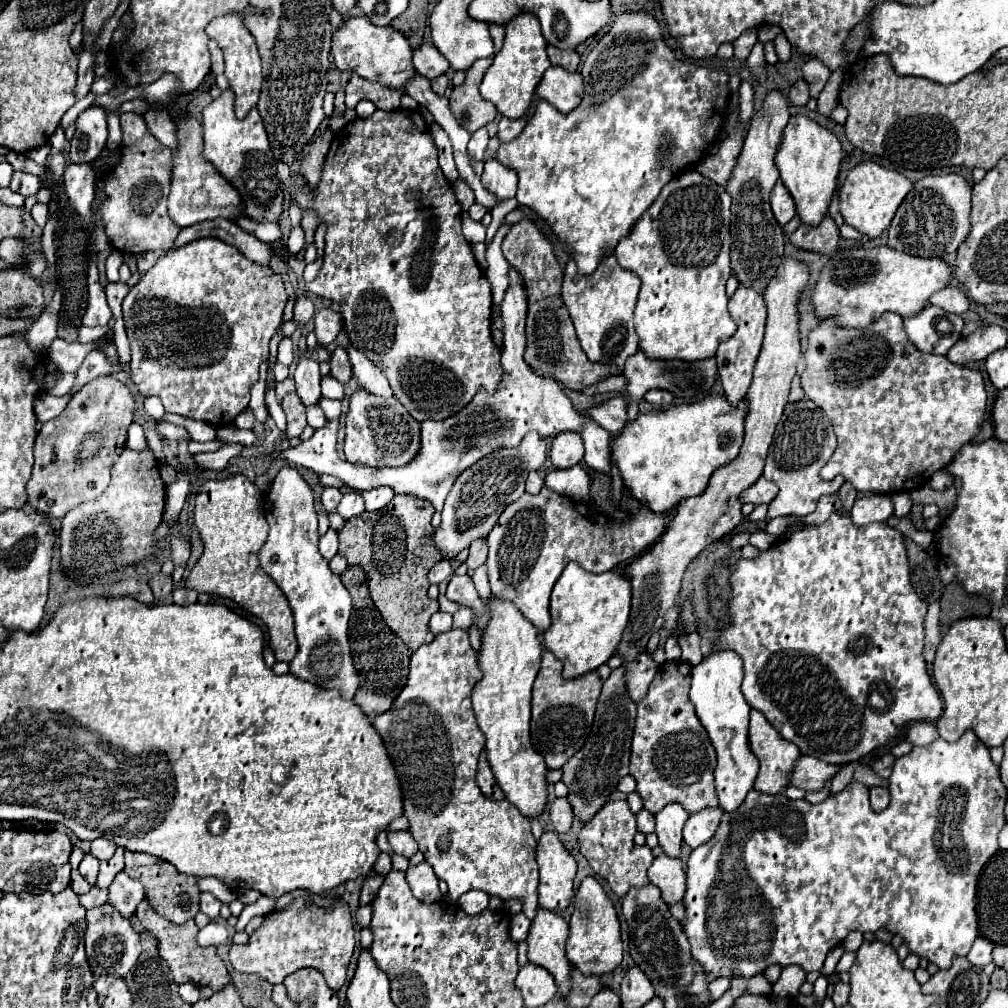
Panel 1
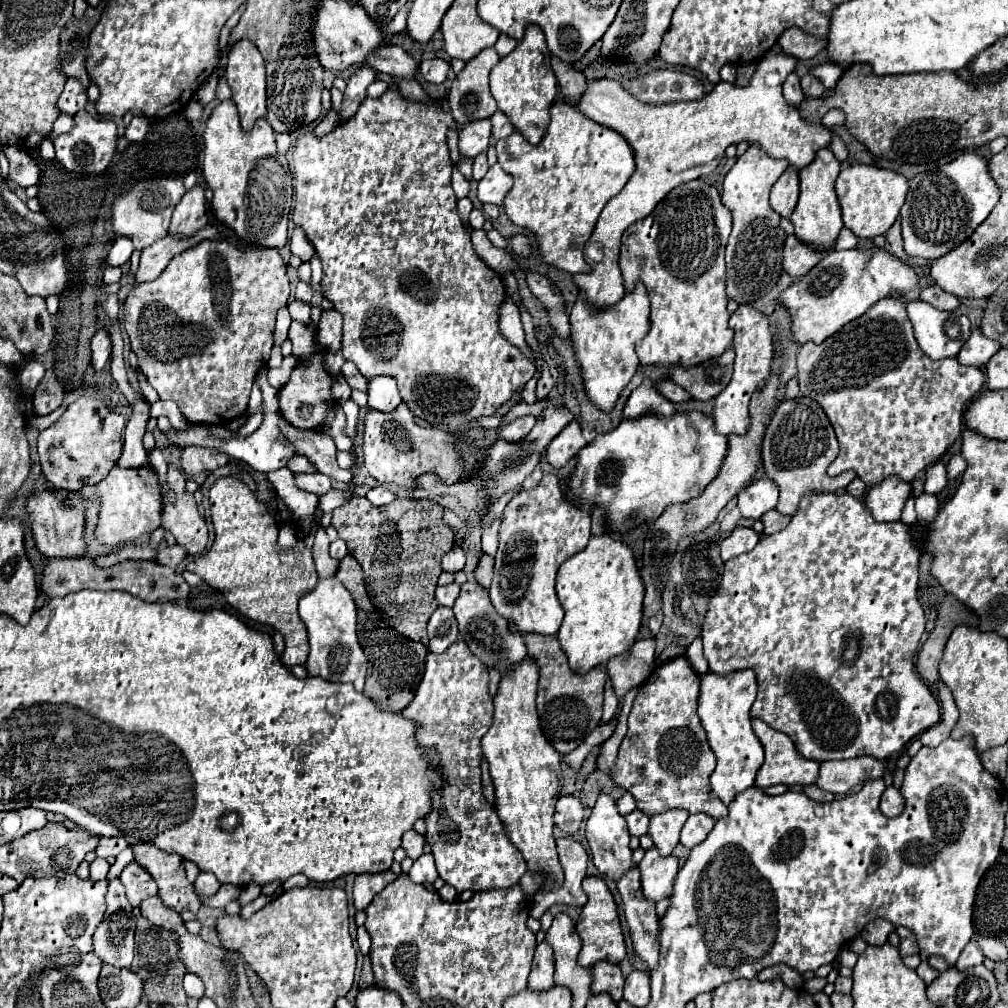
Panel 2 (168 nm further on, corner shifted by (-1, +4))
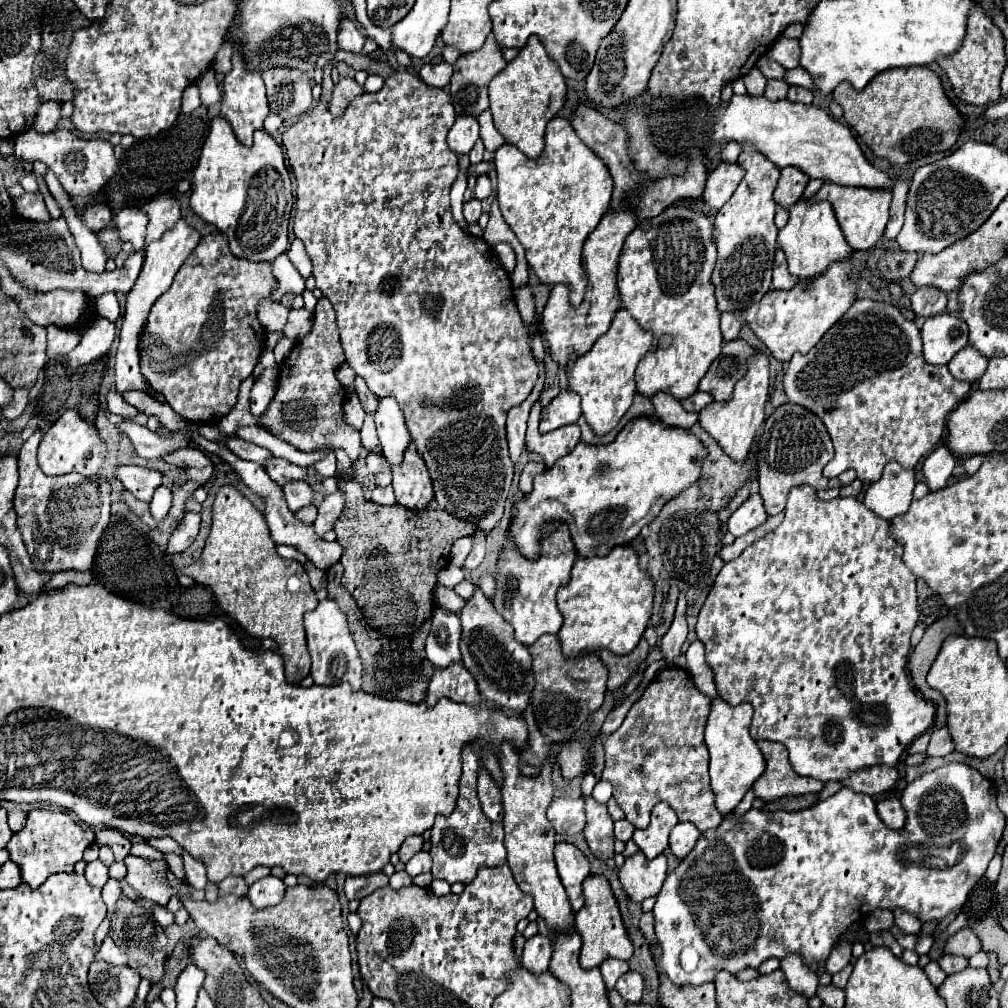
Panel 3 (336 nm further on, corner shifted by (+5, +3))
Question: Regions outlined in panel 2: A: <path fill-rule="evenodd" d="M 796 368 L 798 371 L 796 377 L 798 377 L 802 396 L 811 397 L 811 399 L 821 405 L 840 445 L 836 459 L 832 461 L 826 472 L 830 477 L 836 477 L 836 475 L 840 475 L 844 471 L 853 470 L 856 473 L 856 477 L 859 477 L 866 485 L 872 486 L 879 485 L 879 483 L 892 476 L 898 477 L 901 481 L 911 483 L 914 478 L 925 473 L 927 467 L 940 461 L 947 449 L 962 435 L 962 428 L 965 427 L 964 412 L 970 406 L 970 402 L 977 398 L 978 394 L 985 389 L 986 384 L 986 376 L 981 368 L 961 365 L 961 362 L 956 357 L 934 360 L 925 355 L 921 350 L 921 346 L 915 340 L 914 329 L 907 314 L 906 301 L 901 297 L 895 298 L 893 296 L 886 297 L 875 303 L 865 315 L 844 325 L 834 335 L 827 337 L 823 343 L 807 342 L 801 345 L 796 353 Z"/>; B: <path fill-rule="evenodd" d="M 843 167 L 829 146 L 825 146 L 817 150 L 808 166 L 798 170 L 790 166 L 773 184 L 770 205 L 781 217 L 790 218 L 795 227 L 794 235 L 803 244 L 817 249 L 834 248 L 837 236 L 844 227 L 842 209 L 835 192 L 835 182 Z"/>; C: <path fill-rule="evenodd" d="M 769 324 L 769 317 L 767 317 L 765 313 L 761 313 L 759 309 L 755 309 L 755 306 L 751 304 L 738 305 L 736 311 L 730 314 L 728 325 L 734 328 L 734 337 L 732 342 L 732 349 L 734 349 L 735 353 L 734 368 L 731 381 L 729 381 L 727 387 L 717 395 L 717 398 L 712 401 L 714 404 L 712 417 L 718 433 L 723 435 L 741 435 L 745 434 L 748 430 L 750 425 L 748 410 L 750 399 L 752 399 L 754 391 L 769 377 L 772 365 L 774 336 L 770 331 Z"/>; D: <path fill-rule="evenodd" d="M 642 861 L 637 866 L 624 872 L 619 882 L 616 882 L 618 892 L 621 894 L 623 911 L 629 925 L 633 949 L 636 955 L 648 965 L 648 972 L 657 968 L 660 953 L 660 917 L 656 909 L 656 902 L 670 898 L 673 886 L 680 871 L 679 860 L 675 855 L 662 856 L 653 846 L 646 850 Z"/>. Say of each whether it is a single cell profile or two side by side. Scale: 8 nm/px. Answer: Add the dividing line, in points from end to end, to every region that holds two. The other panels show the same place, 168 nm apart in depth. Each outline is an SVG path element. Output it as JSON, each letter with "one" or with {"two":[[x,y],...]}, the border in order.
{"A":"one","B":{"two":[[798,170],[799,191],[796,205],[790,214],[790,218]]},"C":"one","D":{"two":[[637,865],[640,886],[644,896],[656,901]]}}

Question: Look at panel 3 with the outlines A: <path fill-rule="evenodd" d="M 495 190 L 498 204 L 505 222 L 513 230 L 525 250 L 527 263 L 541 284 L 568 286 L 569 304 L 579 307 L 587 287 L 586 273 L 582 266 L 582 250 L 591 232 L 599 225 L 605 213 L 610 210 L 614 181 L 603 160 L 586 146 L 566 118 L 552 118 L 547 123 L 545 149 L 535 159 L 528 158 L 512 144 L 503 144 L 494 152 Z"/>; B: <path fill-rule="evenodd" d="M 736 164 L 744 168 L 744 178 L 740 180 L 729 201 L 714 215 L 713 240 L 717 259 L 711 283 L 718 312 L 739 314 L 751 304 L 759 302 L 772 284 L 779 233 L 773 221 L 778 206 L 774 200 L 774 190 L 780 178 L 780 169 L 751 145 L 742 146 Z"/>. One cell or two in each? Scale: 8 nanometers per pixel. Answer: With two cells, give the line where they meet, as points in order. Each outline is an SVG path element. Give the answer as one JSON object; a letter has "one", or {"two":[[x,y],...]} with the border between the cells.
{"A":"one","B":"one"}

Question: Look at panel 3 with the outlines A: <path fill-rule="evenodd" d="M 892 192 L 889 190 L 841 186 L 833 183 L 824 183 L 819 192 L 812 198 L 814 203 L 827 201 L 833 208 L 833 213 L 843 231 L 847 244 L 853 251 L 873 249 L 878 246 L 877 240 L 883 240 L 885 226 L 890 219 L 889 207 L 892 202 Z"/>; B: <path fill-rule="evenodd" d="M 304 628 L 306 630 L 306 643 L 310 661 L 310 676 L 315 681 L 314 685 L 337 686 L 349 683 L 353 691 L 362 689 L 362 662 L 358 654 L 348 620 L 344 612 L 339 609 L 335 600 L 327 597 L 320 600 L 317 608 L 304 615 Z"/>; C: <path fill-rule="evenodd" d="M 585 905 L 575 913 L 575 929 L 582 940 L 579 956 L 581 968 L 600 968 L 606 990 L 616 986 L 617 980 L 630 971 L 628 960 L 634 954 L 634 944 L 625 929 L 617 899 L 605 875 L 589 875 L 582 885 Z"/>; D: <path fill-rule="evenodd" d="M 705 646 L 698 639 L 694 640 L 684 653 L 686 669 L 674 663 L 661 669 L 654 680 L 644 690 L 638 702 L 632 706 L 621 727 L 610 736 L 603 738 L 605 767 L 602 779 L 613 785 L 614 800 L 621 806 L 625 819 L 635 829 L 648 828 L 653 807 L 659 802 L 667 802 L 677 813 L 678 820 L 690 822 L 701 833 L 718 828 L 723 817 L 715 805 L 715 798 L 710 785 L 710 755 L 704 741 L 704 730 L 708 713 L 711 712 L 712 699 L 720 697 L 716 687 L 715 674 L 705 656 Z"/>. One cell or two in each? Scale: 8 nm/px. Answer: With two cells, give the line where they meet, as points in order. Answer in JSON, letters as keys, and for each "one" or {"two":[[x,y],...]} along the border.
{"A":"one","B":"one","C":{"two":[[627,961],[625,959],[608,957],[597,966]]},"D":{"two":[[686,669],[695,685],[704,694],[712,698]]}}

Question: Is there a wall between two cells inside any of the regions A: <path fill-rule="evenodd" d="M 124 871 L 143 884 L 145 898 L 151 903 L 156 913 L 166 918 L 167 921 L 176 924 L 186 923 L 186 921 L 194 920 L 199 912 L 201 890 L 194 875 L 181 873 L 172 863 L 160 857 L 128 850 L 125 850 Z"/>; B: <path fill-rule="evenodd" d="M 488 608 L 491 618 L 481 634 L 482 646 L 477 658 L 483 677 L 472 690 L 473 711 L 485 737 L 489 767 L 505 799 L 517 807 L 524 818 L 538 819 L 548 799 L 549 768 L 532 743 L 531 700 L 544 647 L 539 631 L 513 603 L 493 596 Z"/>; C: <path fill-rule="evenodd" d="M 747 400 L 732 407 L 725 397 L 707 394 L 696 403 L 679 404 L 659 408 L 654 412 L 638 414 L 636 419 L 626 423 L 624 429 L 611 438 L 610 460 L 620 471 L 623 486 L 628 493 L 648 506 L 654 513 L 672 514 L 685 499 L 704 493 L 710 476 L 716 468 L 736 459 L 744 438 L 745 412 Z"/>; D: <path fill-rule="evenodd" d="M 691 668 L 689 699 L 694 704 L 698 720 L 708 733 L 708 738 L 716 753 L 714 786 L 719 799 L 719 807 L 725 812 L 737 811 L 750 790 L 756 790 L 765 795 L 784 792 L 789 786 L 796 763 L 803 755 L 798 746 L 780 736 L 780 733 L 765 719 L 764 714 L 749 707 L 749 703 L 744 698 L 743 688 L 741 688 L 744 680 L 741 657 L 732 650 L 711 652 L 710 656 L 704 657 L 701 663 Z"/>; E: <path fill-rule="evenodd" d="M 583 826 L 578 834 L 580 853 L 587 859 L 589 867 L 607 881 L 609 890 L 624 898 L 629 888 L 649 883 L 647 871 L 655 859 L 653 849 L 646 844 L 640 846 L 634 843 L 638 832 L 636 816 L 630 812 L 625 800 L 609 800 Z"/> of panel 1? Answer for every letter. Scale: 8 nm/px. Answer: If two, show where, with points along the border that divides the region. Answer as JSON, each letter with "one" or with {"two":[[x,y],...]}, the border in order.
{"A":"one","B":"one","C":"one","D":{"two":[[752,708],[748,717],[748,744],[759,764],[752,786],[753,789]]},"E":"one"}

